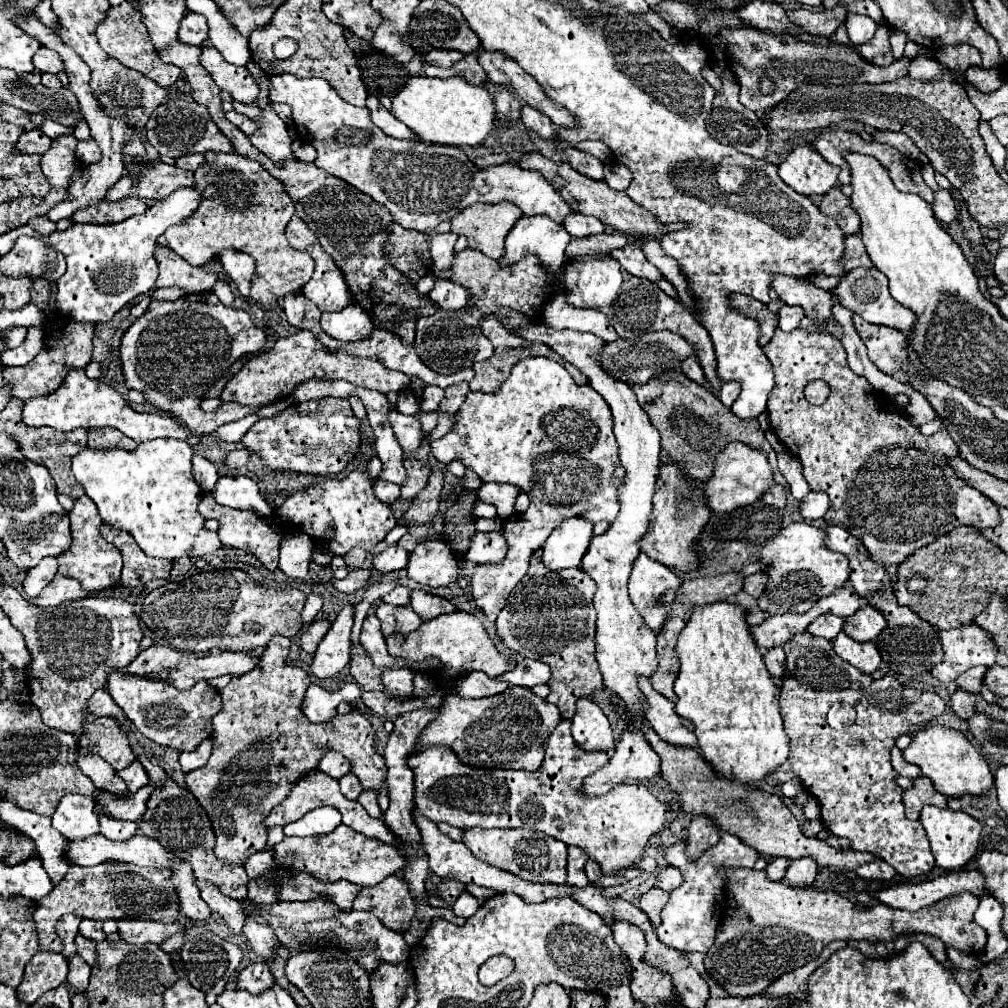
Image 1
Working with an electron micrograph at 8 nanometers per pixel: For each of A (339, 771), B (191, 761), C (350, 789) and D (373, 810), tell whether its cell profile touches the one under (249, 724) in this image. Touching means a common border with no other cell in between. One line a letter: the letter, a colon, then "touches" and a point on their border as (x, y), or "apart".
A: touches (336, 752)
B: touches (207, 759)
C: touches (358, 779)
D: touches (370, 790)

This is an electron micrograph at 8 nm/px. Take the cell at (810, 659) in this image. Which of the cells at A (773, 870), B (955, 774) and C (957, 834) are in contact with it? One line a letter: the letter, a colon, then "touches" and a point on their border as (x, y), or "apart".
A: apart
B: touches (921, 725)
C: touches (928, 840)

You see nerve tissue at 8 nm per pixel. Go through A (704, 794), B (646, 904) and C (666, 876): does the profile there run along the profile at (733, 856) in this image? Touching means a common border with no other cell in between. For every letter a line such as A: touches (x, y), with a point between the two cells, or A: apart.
A: touches (741, 841)
B: touches (661, 911)
C: touches (681, 876)

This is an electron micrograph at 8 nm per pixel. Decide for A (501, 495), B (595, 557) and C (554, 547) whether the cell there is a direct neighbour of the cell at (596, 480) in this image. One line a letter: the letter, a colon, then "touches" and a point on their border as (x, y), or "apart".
A: touches (503, 482)
B: touches (612, 420)
C: touches (560, 522)

